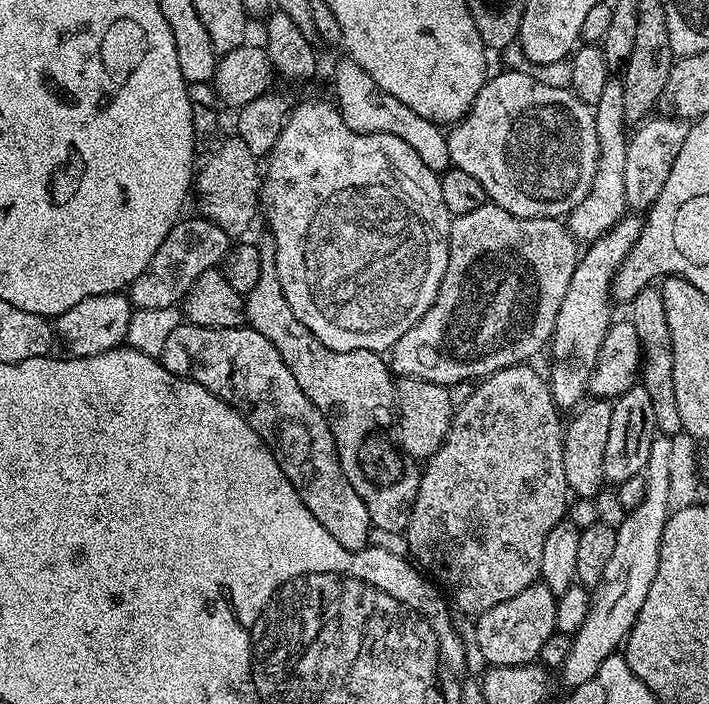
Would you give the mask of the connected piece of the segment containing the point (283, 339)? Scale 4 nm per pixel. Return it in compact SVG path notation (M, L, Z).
M268 246L261 251L262 271L258 273L258 283L254 290L244 296L244 319L247 327L258 330L262 338L267 338L270 346L282 354L282 362L294 374L298 386L302 386L302 394L314 402L314 406L324 409L324 417L334 434L334 442L338 450L338 458L342 466L342 474L354 486L358 498L366 502L366 510L372 519L373 529L381 528L384 532L403 533L408 526L408 519L414 506L414 498L420 485L421 465L416 462L406 462L405 457L398 451L394 439L394 425L397 423L396 386L394 373L389 361L379 352L371 352L363 347L358 350L343 352L330 350L330 346L322 346L298 318L294 318L294 310L290 310L290 302L286 302L286 294L282 294L282 282L278 282L276 269L276 249Z

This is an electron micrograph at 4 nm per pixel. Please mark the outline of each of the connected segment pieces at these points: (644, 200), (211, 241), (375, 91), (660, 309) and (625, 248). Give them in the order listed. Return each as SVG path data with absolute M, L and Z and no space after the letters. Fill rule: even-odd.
M671 114L663 115L653 115L629 135L626 150L626 202L629 209L647 210L652 207L658 194L662 194L662 186L666 186L666 178L670 178L670 170L674 170L674 158L678 158L682 142L686 142L689 121Z
M181 218L166 234L162 246L158 246L158 254L150 258L150 266L138 274L138 278L127 289L126 295L132 301L133 309L145 308L155 310L162 306L177 307L184 295L198 282L198 274L206 274L206 270L223 265L224 255L228 253L230 239L226 230L207 218L187 220Z
M350 58L343 59L337 62L336 69L332 72L332 88L336 91L334 103L340 109L340 116L346 126L350 126L350 130L355 132L381 132L402 138L402 142L406 142L406 146L410 146L410 150L414 150L414 154L418 154L418 158L422 158L422 162L426 162L426 166L430 166L430 170L437 174L450 167L452 159L445 129L422 118L422 114L414 114L414 110L398 102L394 94L386 94L386 90L379 88L374 78L370 78L370 74L362 70L362 66L358 66Z
M649 286L642 289L630 301L630 308L632 308L630 321L638 332L638 342L641 343L643 352L639 379L646 394L650 394L657 433L671 438L681 431L682 417L678 414L678 402L674 399L674 354L670 342L670 326L666 323L666 305L662 303L659 287Z
M625 214L609 232L591 241L591 244L585 247L588 249L585 252L583 249L579 257L574 278L570 278L570 286L566 286L566 298L562 298L562 306L558 306L558 318L550 341L550 349L552 348L550 387L552 401L556 403L557 409L565 410L564 408L572 407L575 409L585 399L583 396L588 392L588 383L598 362L603 339L606 338L608 328L614 323L612 280L622 266L626 254L630 254L630 250L638 242L643 229L644 222L639 215Z

